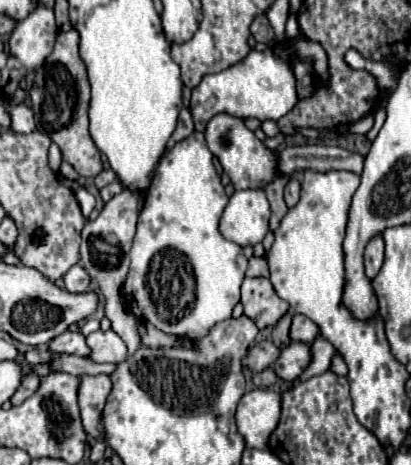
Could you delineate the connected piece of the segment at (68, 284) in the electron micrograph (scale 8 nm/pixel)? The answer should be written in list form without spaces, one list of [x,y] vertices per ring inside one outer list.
[[[76,263],[64,275],[64,287],[72,293],[84,293],[90,287],[90,275],[86,273],[86,269],[82,269],[82,265]]]

